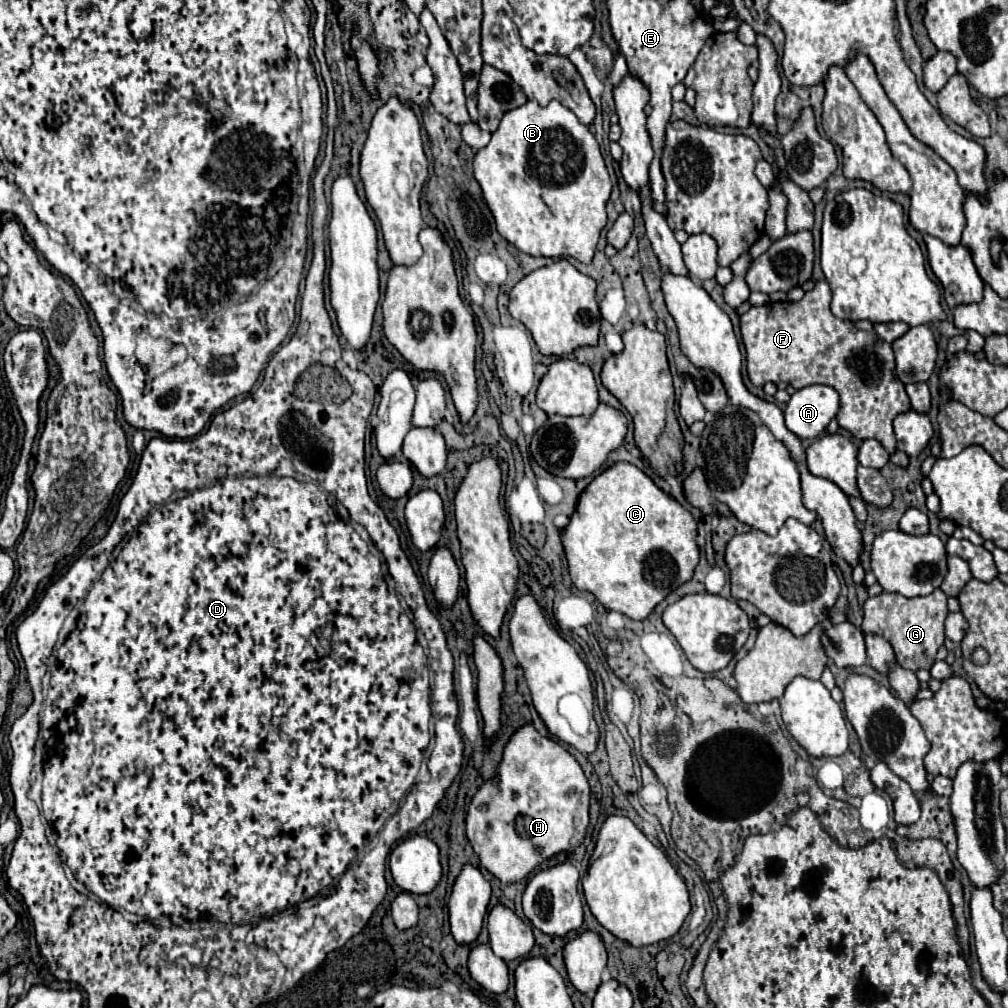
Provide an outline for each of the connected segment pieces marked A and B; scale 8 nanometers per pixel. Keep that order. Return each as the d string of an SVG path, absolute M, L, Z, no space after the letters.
M806 386L792 394L784 410L786 428L798 438L816 438L838 412L838 392L830 386Z
M528 100L506 112L498 130L492 132L490 144L476 152L474 176L496 220L496 230L520 252L544 258L572 256L582 264L592 262L600 232L606 226L606 202L610 200L612 182L594 134L572 110L558 100L550 100L546 106Z

